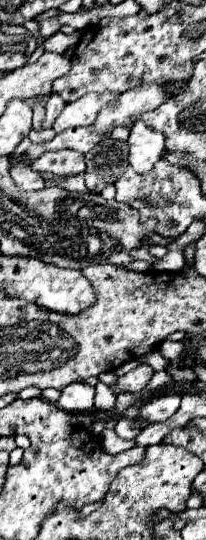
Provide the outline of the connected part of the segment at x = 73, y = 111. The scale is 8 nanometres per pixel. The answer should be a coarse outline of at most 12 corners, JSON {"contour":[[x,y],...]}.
{"contour":[[87,93],[67,103],[53,131],[87,127],[119,93]]}

